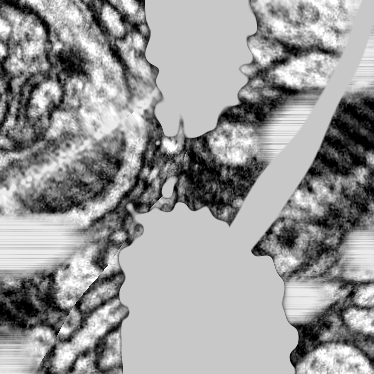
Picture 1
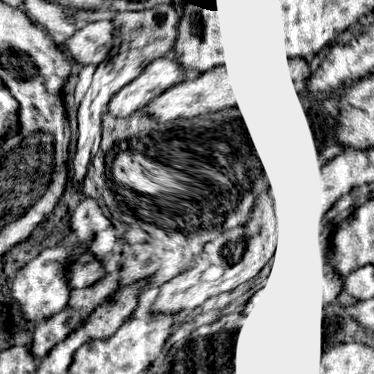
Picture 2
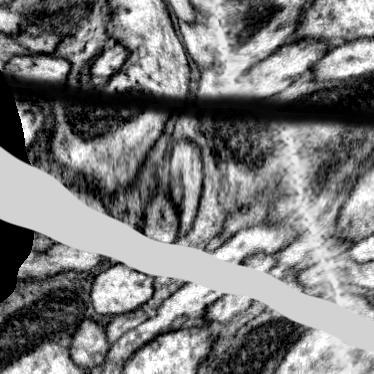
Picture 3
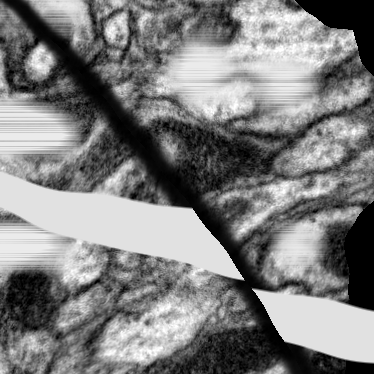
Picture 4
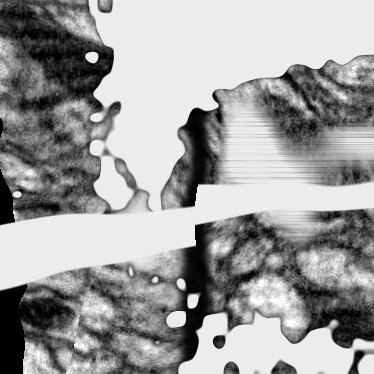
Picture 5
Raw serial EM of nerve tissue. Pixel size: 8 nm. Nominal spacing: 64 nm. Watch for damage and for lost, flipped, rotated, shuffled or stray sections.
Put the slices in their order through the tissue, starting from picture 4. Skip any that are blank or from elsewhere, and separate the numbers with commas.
4, 2, 1, 3, 5

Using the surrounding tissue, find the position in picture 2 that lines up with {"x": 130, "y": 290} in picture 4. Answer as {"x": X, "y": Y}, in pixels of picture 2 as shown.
{"x": 96, "y": 314}

